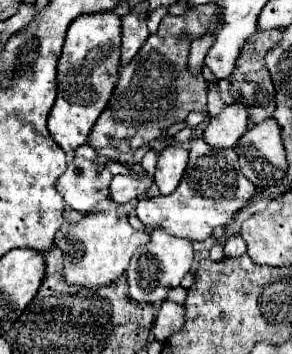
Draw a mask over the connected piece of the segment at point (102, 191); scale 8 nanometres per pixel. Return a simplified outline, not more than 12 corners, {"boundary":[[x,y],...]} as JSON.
{"boundary":[[70,156],[56,190],[78,212],[108,198],[110,170]]}

